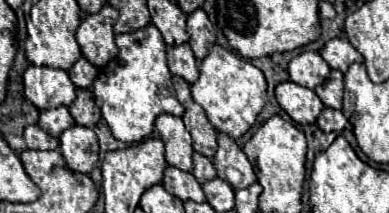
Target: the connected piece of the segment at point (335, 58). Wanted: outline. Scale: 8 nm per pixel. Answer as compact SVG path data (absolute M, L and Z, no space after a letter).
M345 38L329 40L321 50L321 56L333 70L341 70L341 72L347 72L347 68L353 62L363 62L363 56Z

